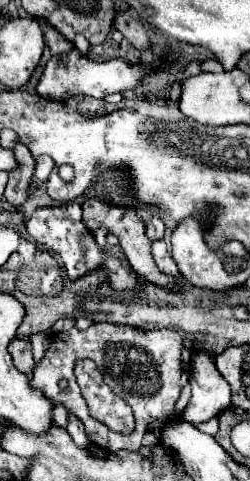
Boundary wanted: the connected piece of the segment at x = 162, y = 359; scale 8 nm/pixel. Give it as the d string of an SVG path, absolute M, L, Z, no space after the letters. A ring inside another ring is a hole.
M99 322L89 326L87 330L71 328L67 332L55 334L45 358L33 370L31 384L35 388L41 388L53 404L61 402L67 406L67 410L71 410L77 418L81 418L85 424L87 438L97 446L107 448L109 452L115 452L121 448L125 450L141 450L145 446L153 448L161 442L161 432L165 424L171 420L181 420L181 416L175 412L175 404L179 400L183 382L187 380L185 366L189 366L189 356L191 356L191 350L183 346L181 334L169 328L143 332L129 326ZM85 358L89 360L93 358L93 362L97 364L99 372L105 378L105 384L109 384L111 390L131 406L135 414L135 424L137 424L131 436L124 436L111 428L105 428L105 424L89 416L85 398L81 396L81 390L73 376L73 368L77 360L85 360ZM61 380L67 380L67 388L59 386Z

